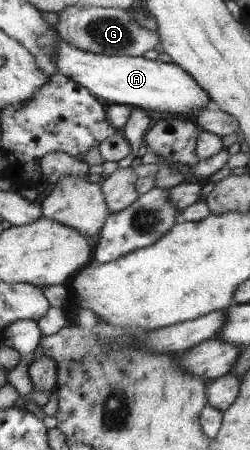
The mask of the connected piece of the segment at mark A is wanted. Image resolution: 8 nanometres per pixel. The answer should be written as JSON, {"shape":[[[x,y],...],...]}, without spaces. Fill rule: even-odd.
{"shape":[[[59,37],[56,40],[54,65],[56,72],[89,89],[91,94],[106,104],[122,104],[139,107],[146,111],[161,112],[193,119],[195,108],[213,106],[208,94],[197,81],[177,63],[147,60],[141,56],[105,56],[80,50],[73,43]]]}

